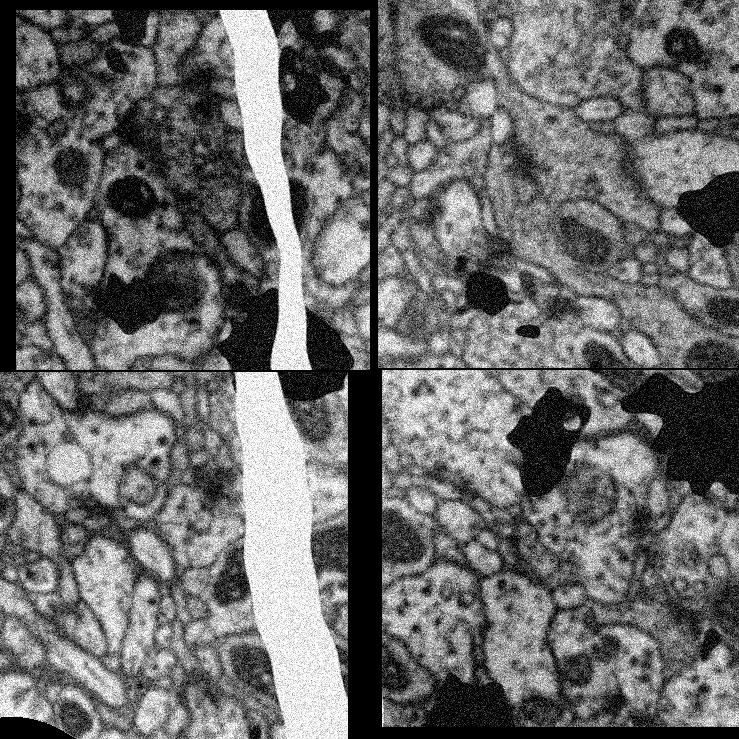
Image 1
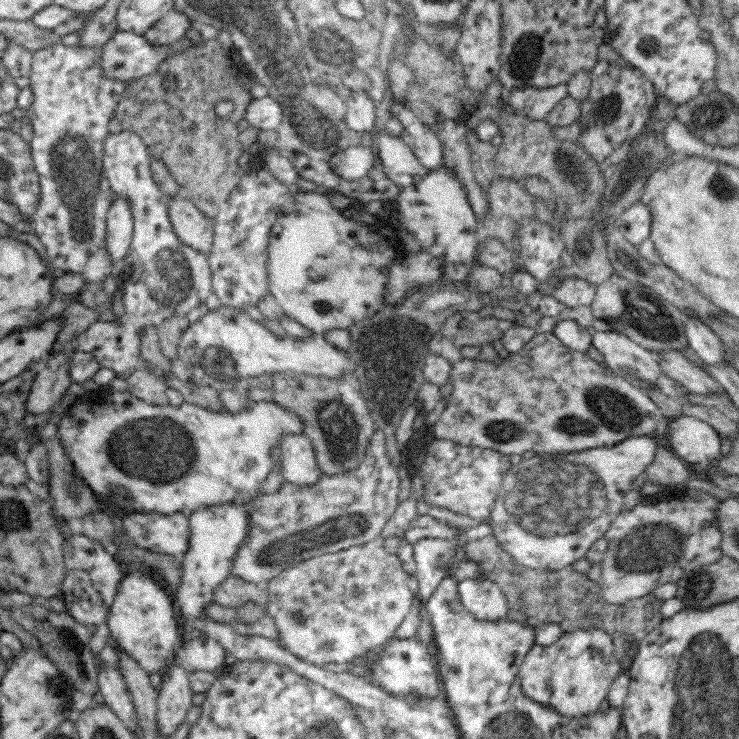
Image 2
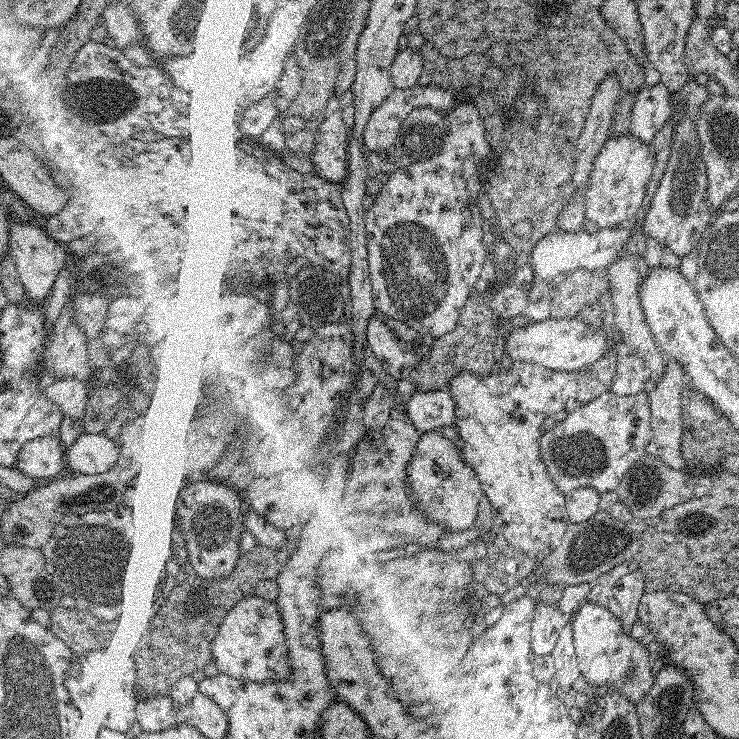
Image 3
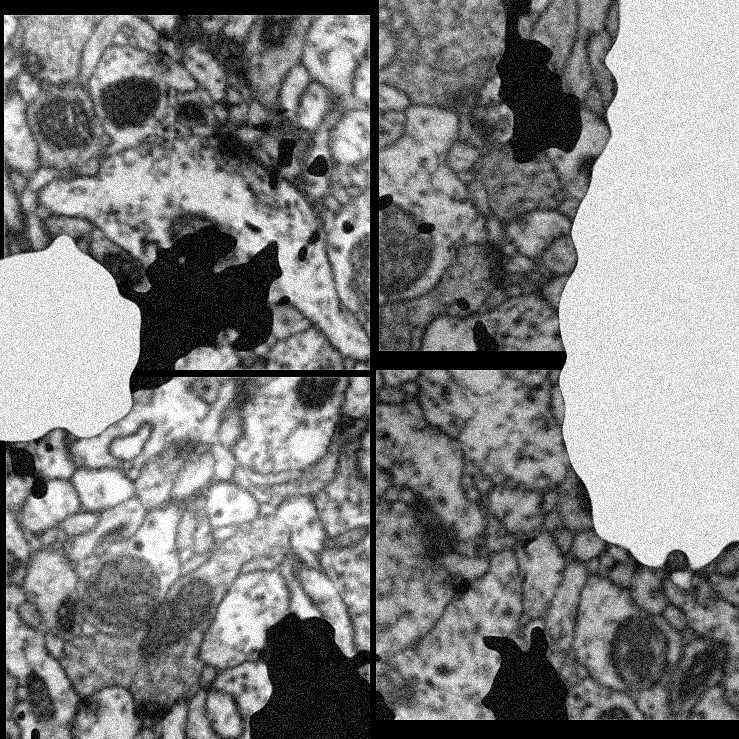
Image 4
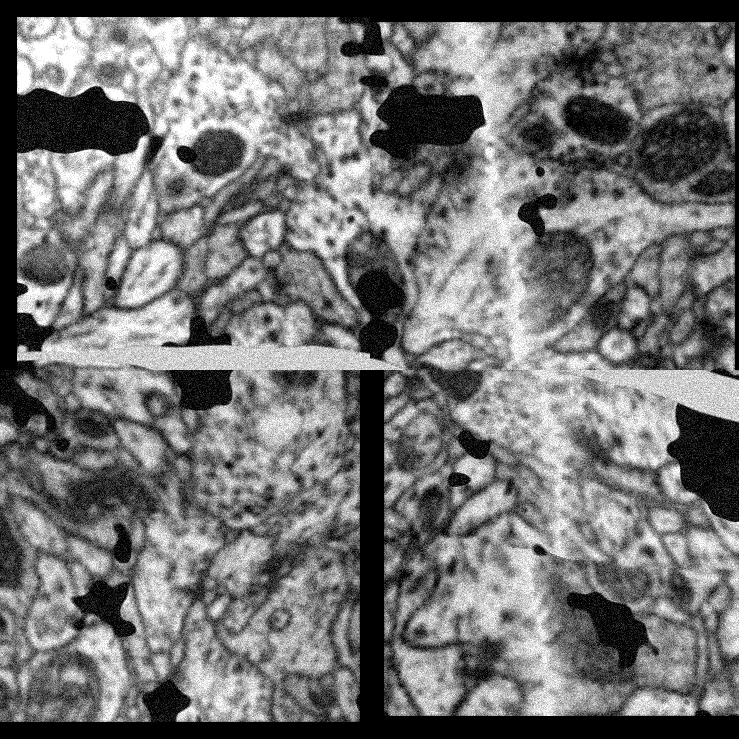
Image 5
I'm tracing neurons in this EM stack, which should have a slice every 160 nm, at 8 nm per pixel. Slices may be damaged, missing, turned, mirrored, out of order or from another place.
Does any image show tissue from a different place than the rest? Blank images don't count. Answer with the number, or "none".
none

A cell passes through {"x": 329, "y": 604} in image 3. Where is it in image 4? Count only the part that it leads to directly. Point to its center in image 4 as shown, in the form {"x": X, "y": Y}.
{"x": 295, "y": 517}

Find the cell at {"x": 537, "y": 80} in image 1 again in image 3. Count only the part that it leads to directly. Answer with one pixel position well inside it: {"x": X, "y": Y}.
{"x": 182, "y": 4}

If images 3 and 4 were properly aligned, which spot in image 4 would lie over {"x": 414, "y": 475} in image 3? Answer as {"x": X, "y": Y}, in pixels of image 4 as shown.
{"x": 393, "y": 427}

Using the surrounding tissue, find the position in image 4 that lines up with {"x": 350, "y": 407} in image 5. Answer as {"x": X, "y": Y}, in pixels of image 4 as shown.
{"x": 408, "y": 376}

